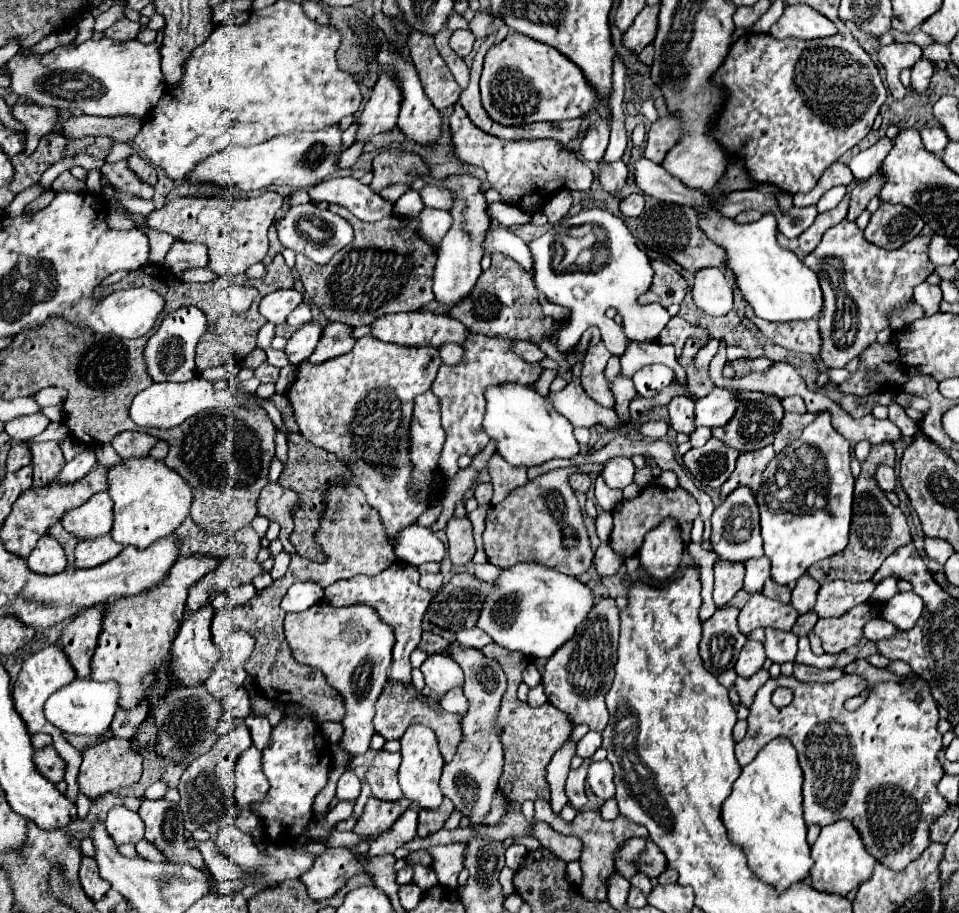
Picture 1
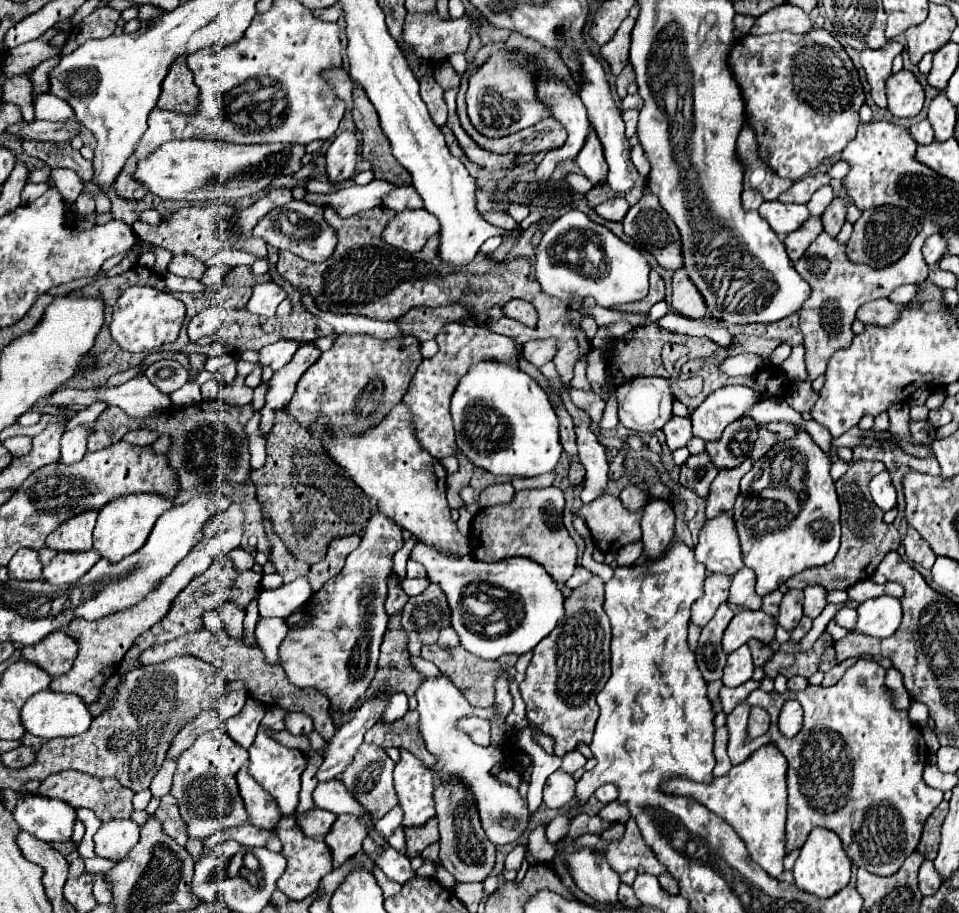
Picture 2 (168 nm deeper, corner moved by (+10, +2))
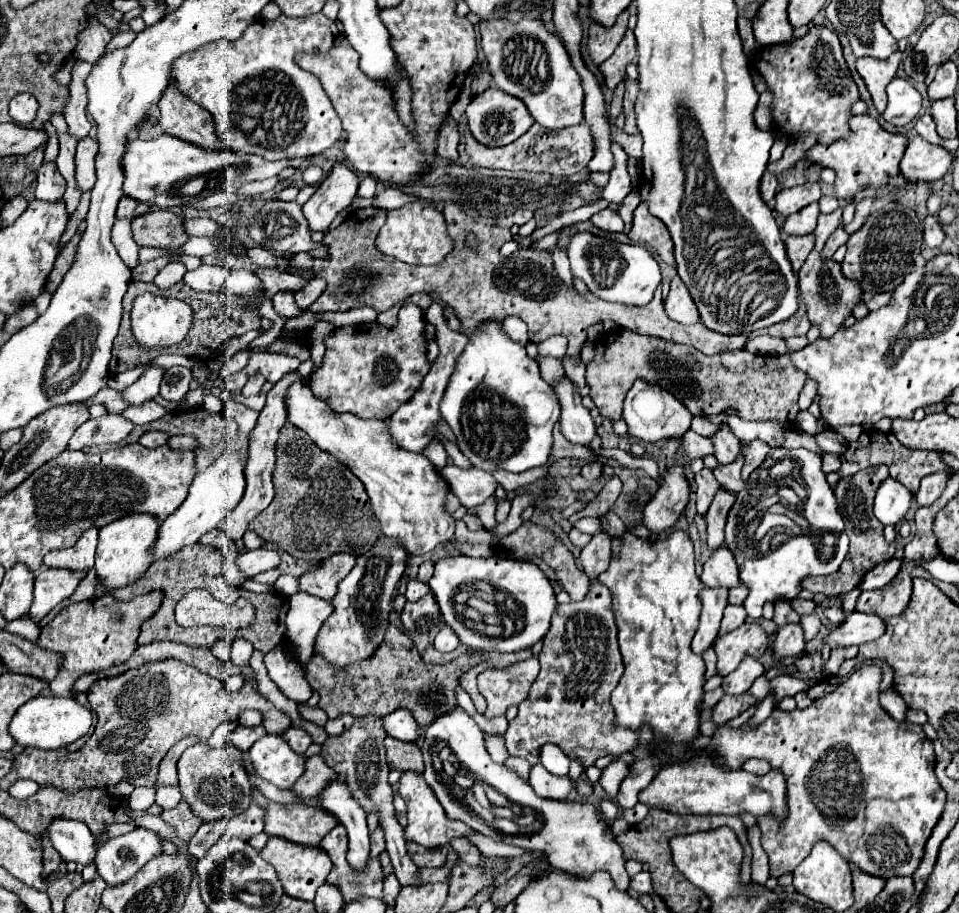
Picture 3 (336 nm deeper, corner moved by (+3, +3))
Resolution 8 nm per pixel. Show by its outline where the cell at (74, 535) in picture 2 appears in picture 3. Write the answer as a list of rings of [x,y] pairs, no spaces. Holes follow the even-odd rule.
[[[97,527],[87,529],[73,547],[53,549],[45,555],[43,563],[47,567],[69,567],[69,569],[87,569],[93,567],[95,547],[97,547]]]

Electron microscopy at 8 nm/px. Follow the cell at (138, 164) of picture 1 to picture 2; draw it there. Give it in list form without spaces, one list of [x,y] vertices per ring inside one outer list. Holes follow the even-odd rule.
[[[120,172],[120,176],[114,182],[116,194],[118,198],[132,198],[132,200],[142,200],[146,196],[146,190],[142,188],[142,184],[138,184],[130,174]]]

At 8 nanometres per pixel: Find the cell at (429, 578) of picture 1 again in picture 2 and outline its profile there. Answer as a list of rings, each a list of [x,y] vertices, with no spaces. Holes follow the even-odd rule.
[[[416,578],[416,580],[404,580],[402,582],[402,590],[408,594],[408,596],[418,596],[422,594],[426,588],[428,588],[428,578]]]

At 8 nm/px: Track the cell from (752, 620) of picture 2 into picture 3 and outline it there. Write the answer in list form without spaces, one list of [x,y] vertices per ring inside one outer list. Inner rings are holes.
[[[745,621],[741,627],[715,641],[717,673],[729,675],[733,669],[737,669],[747,653],[753,657],[761,657],[767,647],[769,635],[765,633],[765,629],[757,621]]]

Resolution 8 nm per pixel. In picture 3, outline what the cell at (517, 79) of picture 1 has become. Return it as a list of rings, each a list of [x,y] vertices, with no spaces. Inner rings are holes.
[[[489,87],[487,91],[479,93],[473,97],[473,101],[467,107],[467,121],[469,121],[469,129],[473,133],[473,137],[489,147],[501,147],[501,145],[509,145],[515,139],[519,139],[533,123],[533,115],[529,113],[529,109],[525,107],[525,103],[517,97],[511,97],[509,93],[503,93],[497,87]]]

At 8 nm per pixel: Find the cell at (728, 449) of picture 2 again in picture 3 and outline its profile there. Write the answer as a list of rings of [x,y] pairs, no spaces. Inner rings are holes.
[[[741,449],[739,455],[737,455],[737,459],[733,463],[729,463],[729,465],[717,465],[715,467],[713,473],[715,473],[715,477],[717,477],[717,481],[721,483],[723,489],[727,489],[731,493],[739,493],[745,487],[745,483],[741,479],[741,467],[743,467],[743,463],[745,463],[745,455],[743,455],[743,449]]]

